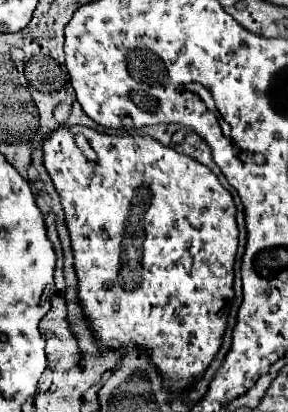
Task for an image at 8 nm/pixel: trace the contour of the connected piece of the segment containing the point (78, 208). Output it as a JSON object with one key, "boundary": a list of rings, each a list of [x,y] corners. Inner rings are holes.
{"boundary":[[[59,127],[43,141],[43,163],[51,175],[51,181],[61,197],[61,205],[65,211],[65,223],[71,233],[71,247],[75,253],[75,269],[79,277],[79,301],[83,305],[85,315],[91,319],[91,329],[95,337],[105,347],[121,347],[127,343],[137,343],[151,353],[151,363],[163,373],[163,383],[173,387],[175,391],[187,389],[211,363],[213,355],[221,347],[221,337],[225,331],[225,313],[223,305],[233,299],[233,263],[237,253],[237,223],[235,223],[235,203],[229,191],[219,183],[211,169],[201,165],[199,161],[179,155],[175,149],[161,145],[151,137],[129,137],[129,135],[105,135],[97,133],[89,127]],[[77,135],[85,135],[91,149],[95,151],[95,159],[89,159],[75,143]]]}

